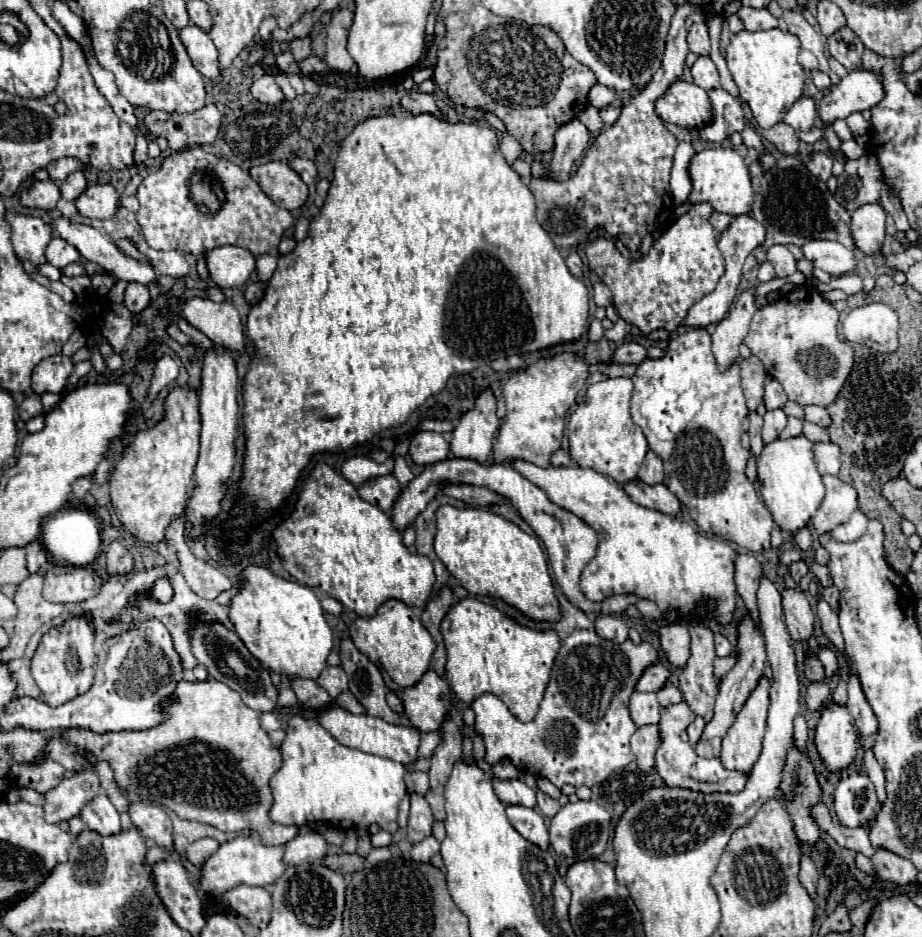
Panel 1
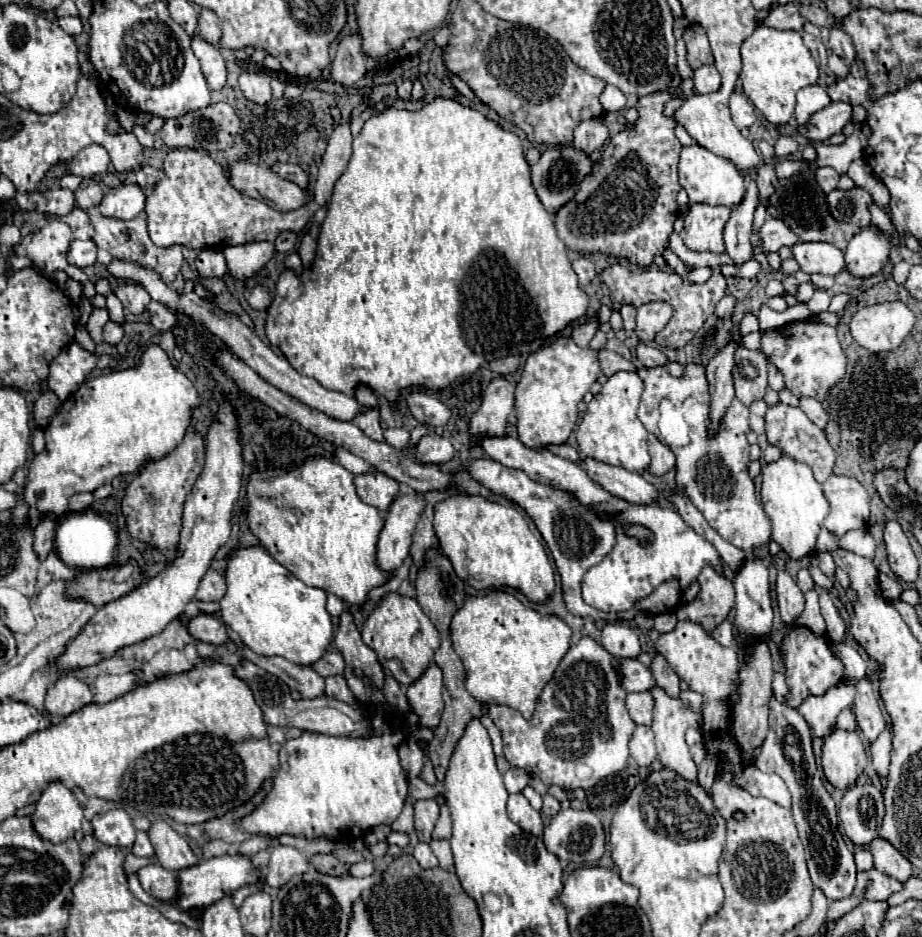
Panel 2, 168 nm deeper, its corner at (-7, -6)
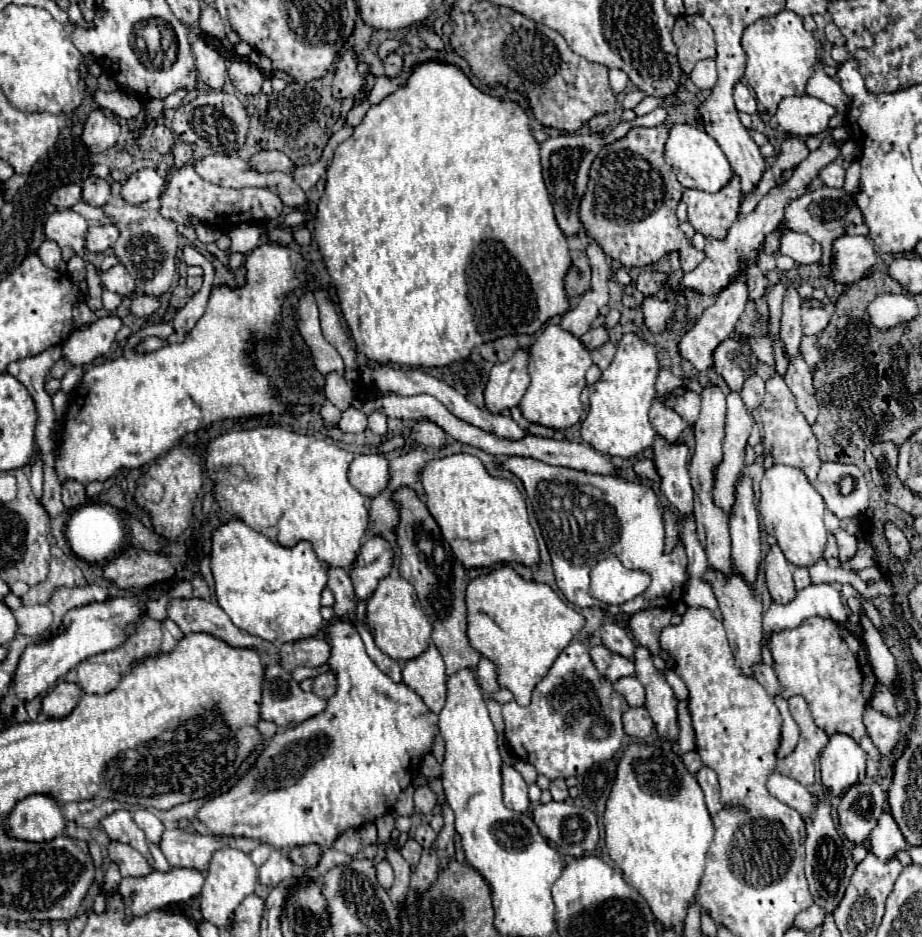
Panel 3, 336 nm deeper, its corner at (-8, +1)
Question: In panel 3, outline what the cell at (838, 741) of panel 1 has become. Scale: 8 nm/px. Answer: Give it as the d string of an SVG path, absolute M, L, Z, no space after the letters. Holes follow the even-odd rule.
M835 733L821 751L821 781L831 797L841 797L851 785L865 779L867 753L847 735Z

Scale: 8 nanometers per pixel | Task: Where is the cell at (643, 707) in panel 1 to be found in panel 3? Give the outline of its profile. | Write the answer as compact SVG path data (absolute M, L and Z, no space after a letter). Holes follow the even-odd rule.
M621 677L613 683L613 689L619 691L631 707L639 707L645 703L645 689L637 681L637 677Z

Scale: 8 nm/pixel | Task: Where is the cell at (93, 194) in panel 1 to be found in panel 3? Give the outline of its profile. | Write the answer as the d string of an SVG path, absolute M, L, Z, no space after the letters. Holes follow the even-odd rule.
M141 169L133 173L121 187L121 195L127 203L139 205L149 199L159 199L165 189L165 179L155 169Z

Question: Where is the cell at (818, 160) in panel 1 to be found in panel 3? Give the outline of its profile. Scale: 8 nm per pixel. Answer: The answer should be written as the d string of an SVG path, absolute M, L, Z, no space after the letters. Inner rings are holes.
M831 163L831 165L827 165L827 167L821 169L819 179L821 179L823 185L827 185L827 187L841 189L841 187L843 187L843 181L845 181L845 169L843 169L839 163Z

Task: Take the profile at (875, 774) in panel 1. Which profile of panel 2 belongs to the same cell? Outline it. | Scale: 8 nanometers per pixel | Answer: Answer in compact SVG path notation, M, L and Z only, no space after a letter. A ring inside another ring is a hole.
M888 728L878 736L876 742L870 746L870 756L872 756L872 766L878 772L880 780L886 780L888 776L888 762L890 762L890 750L892 750L892 736Z

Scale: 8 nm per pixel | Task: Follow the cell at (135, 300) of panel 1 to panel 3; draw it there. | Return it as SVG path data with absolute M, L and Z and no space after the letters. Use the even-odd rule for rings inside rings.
M113 265L107 271L101 271L101 281L105 285L105 289L119 293L119 295L131 295L135 289L135 283L131 279L131 275L127 273L127 269L123 265Z

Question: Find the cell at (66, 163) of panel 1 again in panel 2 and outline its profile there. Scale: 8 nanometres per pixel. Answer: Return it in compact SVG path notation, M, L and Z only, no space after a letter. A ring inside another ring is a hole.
M92 144L90 148L84 148L82 152L78 152L78 156L74 156L68 164L68 174L80 176L80 178L92 178L96 174L106 174L108 172L108 152L98 146Z

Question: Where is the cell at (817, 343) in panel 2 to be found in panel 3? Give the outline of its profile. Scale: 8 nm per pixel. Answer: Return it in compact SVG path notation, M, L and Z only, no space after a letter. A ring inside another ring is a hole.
M803 337L803 359L807 361L807 365L811 365L811 371L815 369L815 365L823 359L821 349L817 347L817 337Z

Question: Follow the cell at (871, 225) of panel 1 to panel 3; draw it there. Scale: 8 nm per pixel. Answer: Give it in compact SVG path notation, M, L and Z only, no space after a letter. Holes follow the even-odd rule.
M843 235L833 243L831 281L849 285L861 279L877 261L877 253L867 237Z

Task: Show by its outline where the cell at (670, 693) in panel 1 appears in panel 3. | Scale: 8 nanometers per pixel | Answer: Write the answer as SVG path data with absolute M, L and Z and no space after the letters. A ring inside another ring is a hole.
M647 609L647 611L637 611L629 617L629 629L637 643L645 645L653 655L659 655L659 633L663 627L671 623L673 609Z

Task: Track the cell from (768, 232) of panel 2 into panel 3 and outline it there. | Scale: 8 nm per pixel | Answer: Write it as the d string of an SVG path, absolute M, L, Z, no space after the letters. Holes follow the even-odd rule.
M821 187L817 191L809 191L803 197L791 201L791 205L787 205L787 213L785 213L783 221L787 221L789 229L807 233L817 243L821 243L823 255L821 255L818 263L819 265L829 266L831 264L831 245L833 245L833 241L839 239L841 235L845 235L847 227L861 225L863 223L863 215L861 215L859 207L855 205L855 199L847 191Z

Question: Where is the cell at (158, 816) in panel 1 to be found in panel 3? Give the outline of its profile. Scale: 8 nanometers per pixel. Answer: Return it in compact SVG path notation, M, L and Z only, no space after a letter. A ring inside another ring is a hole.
M171 829L163 833L161 851L171 863L171 867L189 867L205 871L211 855L223 847L223 841L211 835L189 833L183 829Z

